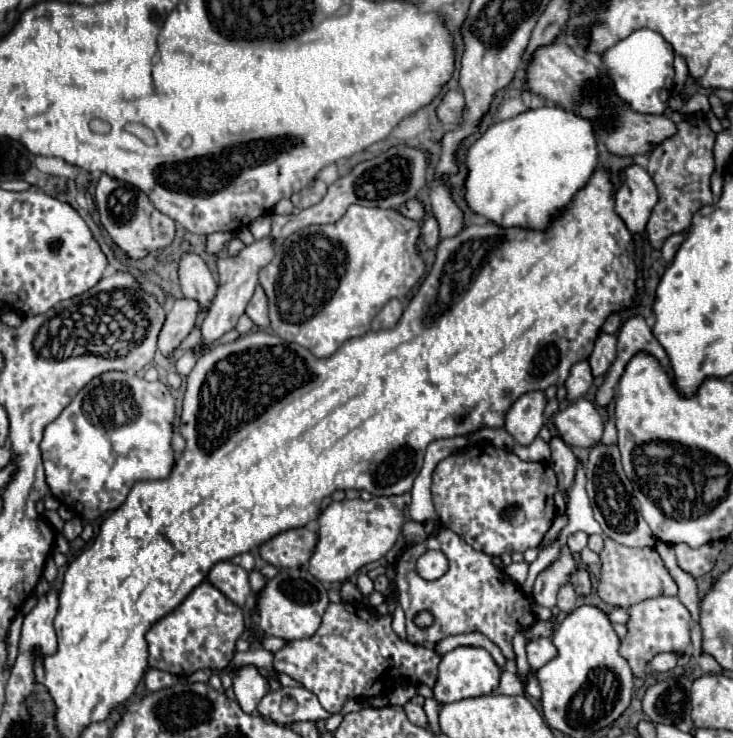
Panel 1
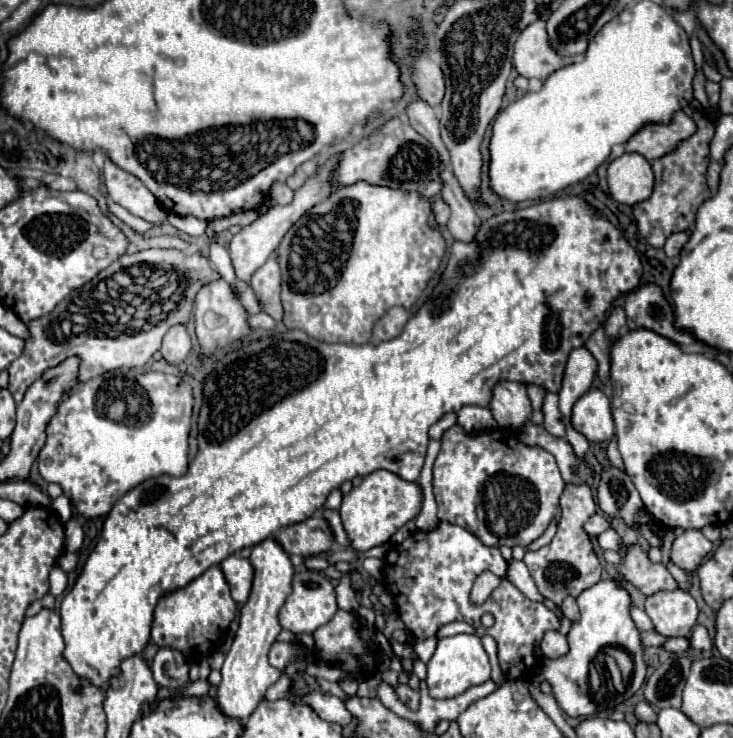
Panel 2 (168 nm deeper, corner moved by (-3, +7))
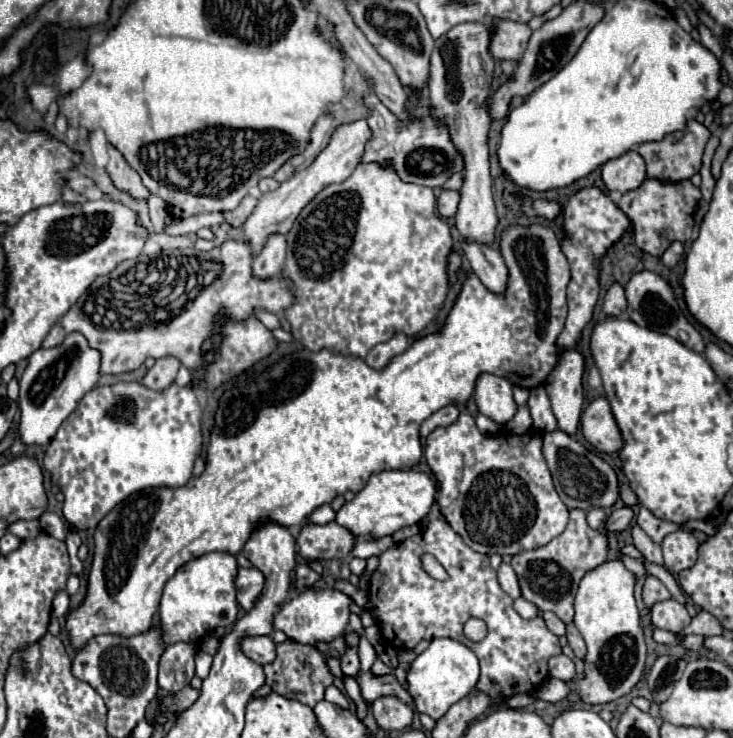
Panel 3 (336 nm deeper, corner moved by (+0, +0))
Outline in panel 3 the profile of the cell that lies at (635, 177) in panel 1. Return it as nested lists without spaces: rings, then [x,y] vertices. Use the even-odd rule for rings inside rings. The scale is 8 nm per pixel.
[[[631,150],[615,160],[609,160],[603,164],[603,182],[607,190],[619,190],[627,192],[637,186],[647,178],[645,174],[645,160],[641,158],[639,152]]]

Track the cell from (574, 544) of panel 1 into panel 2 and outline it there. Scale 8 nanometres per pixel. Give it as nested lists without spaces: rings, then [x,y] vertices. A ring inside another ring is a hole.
[[[592,515],[586,523],[584,523],[584,531],[590,535],[590,537],[596,537],[600,535],[602,531],[606,531],[610,527],[608,519],[604,519],[602,515]]]

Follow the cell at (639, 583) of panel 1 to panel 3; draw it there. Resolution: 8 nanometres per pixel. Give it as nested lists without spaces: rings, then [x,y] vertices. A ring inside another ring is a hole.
[[[645,578],[645,584],[643,584],[643,602],[647,608],[651,608],[655,602],[661,602],[661,600],[669,600],[671,594],[669,590],[665,588],[665,584],[659,580],[659,578]]]

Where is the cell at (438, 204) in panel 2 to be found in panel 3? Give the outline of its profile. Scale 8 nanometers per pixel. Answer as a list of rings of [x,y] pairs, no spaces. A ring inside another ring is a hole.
[[[441,190],[439,198],[437,198],[437,210],[443,218],[455,216],[457,212],[457,204],[459,204],[459,192],[457,190]]]

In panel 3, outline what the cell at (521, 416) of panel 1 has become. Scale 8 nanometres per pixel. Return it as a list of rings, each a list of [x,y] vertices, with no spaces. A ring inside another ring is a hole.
[[[487,372],[479,374],[475,382],[475,392],[473,392],[477,410],[499,424],[509,422],[517,412],[517,404],[513,400],[511,388],[513,384],[507,378],[487,374]]]

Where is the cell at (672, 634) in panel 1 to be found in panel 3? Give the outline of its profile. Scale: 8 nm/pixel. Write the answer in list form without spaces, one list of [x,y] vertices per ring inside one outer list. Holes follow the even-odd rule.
[[[665,600],[665,602],[657,602],[651,608],[651,622],[657,628],[681,632],[691,622],[691,616],[683,604],[675,602],[675,600]]]

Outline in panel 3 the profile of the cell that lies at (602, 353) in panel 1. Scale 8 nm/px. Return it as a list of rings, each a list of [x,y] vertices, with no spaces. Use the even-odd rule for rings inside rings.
[[[613,284],[607,294],[605,294],[605,300],[603,300],[603,312],[607,316],[621,316],[623,310],[627,310],[627,300],[625,300],[625,292],[623,292],[623,286],[621,284]]]

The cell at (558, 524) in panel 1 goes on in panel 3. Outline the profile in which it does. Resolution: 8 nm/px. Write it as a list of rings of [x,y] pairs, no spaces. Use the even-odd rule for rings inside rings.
[[[553,430],[543,434],[543,454],[553,476],[555,490],[563,504],[571,508],[591,510],[591,508],[611,508],[619,500],[619,480],[615,470],[597,454],[587,450],[579,440],[565,434],[563,430]]]

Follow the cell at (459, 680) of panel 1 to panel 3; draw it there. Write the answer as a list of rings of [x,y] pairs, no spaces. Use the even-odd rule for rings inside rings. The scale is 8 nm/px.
[[[433,638],[431,644],[411,662],[411,670],[407,672],[407,684],[409,684],[407,690],[413,696],[419,712],[425,712],[433,720],[439,720],[455,702],[459,702],[465,694],[469,694],[475,688],[477,680],[479,680],[479,660],[465,644],[451,638]]]

